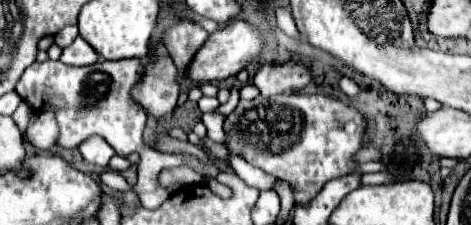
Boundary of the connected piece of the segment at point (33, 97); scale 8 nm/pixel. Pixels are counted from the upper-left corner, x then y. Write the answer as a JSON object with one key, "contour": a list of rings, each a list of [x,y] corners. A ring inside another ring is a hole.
{"contour":[[[118,59],[118,61],[98,61],[88,67],[70,67],[62,61],[44,61],[32,63],[24,75],[20,77],[16,91],[32,109],[40,109],[48,105],[56,113],[56,121],[60,125],[58,145],[72,149],[78,147],[92,135],[104,137],[118,155],[130,155],[136,151],[140,155],[138,165],[138,183],[129,186],[125,178],[118,172],[106,170],[101,181],[115,191],[134,191],[142,203],[142,207],[154,209],[164,199],[170,197],[170,189],[162,189],[158,185],[158,173],[168,167],[188,165],[186,155],[164,155],[156,149],[148,147],[142,141],[142,131],[146,127],[146,111],[134,101],[132,91],[144,77],[144,59]]]}

